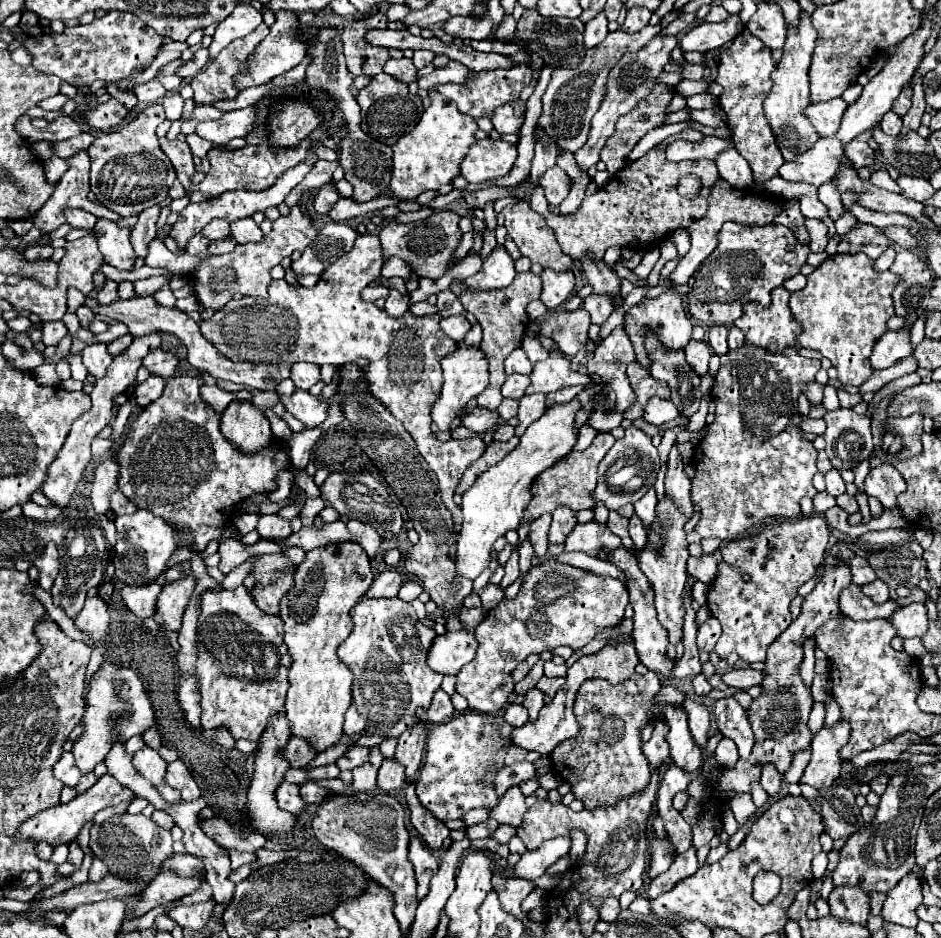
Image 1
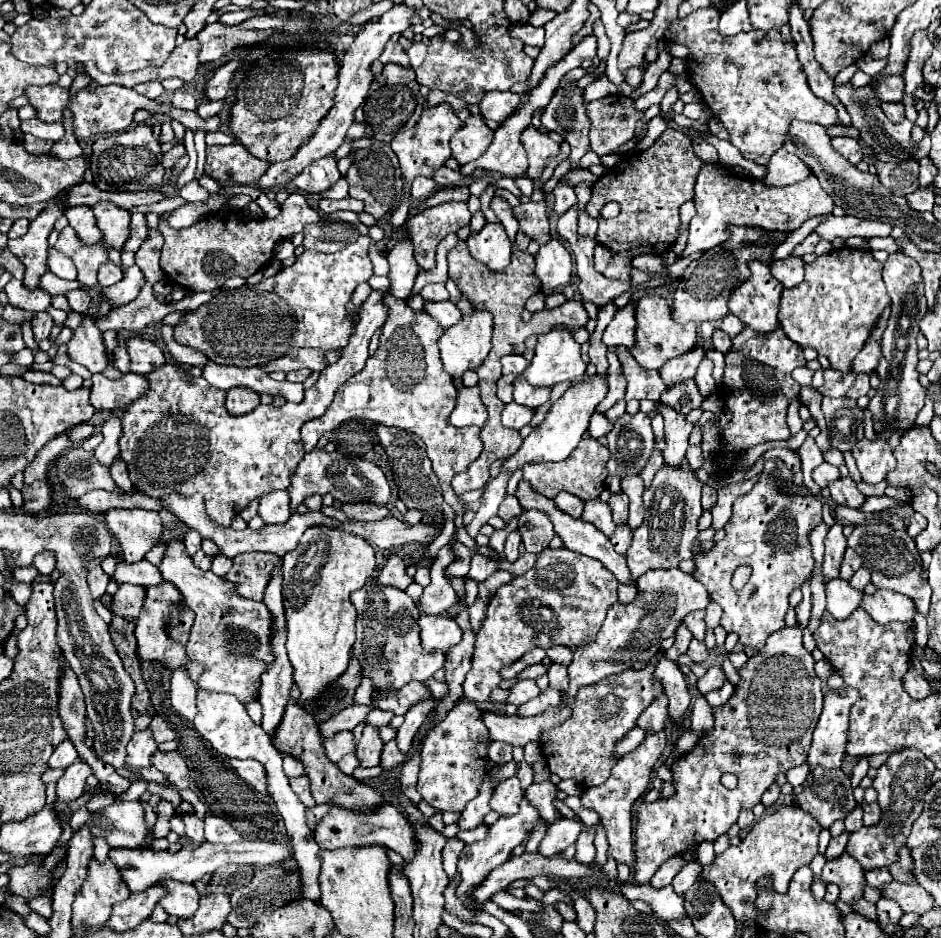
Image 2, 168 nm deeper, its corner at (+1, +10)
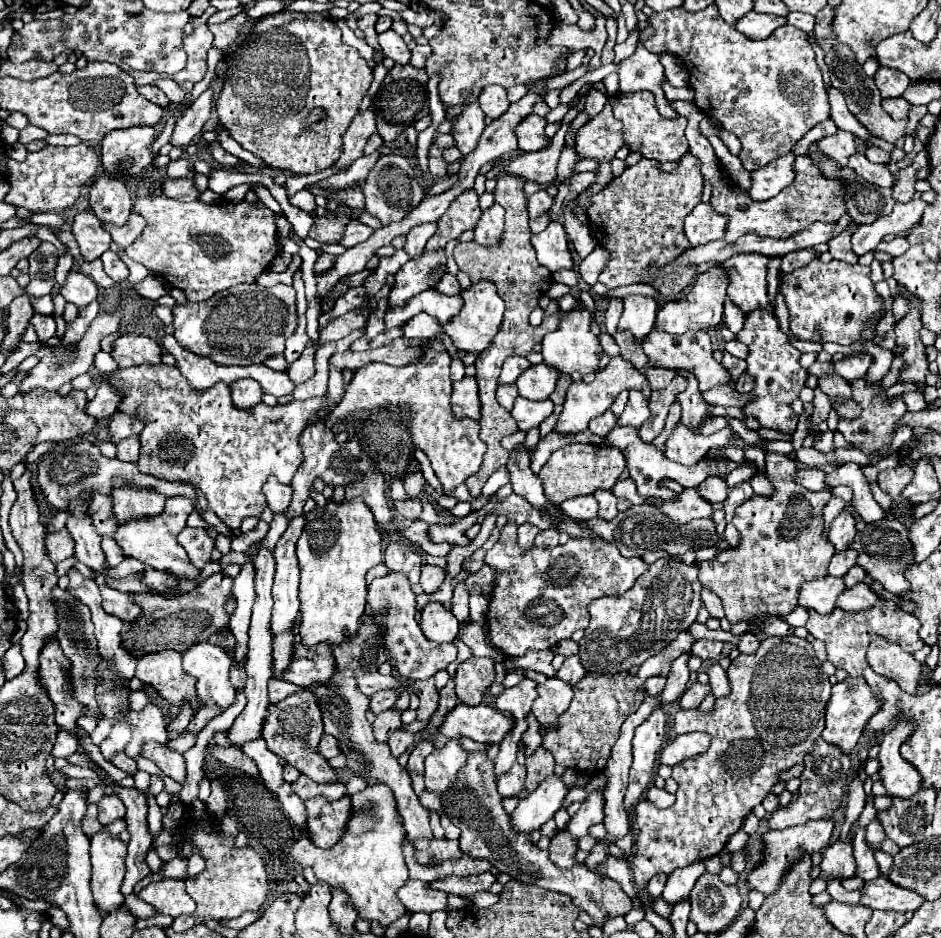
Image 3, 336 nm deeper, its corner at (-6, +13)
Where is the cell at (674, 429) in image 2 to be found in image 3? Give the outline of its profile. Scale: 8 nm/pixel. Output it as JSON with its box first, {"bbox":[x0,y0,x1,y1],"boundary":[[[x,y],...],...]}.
{"bbox":[677,371,709,433],"boundary":[[[679,371],[679,373],[689,379],[687,389],[677,395],[677,401],[681,403],[681,409],[683,409],[681,423],[683,425],[689,425],[689,429],[695,429],[695,433],[697,433],[699,431],[699,425],[703,423],[703,419],[709,413],[709,405],[703,401],[695,377],[691,373],[687,373],[687,371]]]}

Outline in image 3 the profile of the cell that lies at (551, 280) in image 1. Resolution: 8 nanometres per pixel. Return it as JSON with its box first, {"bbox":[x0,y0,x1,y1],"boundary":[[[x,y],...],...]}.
{"bbox":[531,221,573,273],"boundary":[[[559,221],[547,225],[539,235],[531,237],[531,243],[537,251],[537,261],[547,267],[551,273],[559,269],[573,269],[573,257],[569,251],[569,241],[565,229]]]}

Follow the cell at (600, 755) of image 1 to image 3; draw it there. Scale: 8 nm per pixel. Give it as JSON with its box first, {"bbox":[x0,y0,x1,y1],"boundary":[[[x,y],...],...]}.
{"bbox":[543,631,695,775],"boundary":[[[685,631],[679,633],[679,637],[675,641],[671,641],[661,653],[657,653],[655,657],[649,657],[639,667],[637,675],[631,675],[631,673],[615,673],[615,675],[587,673],[581,681],[577,681],[573,685],[575,697],[573,697],[567,713],[563,713],[563,717],[559,717],[557,729],[547,727],[543,731],[543,747],[547,751],[551,751],[553,759],[567,769],[575,769],[577,773],[591,773],[591,775],[601,773],[607,767],[607,761],[611,759],[611,745],[615,745],[623,721],[629,717],[629,713],[635,713],[639,709],[639,705],[643,703],[643,697],[647,695],[645,681],[651,675],[667,675],[671,661],[675,657],[679,657],[681,653],[689,651],[693,641],[695,639],[691,635],[687,635]]]}

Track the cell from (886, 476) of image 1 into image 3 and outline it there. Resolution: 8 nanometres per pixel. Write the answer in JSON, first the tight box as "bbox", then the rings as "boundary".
{"bbox":[837,377,907,465],"boundary":[[[865,377],[863,379],[857,379],[857,381],[851,381],[851,389],[853,389],[853,399],[863,407],[861,415],[857,419],[839,419],[839,427],[837,431],[847,439],[851,441],[853,447],[861,449],[867,457],[871,457],[871,465],[879,463],[881,459],[885,457],[875,457],[881,449],[889,447],[891,441],[893,441],[893,435],[895,435],[895,425],[899,423],[899,419],[903,417],[903,413],[907,413],[907,407],[903,403],[901,397],[895,397],[891,403],[887,403],[887,395],[883,389],[879,389],[879,385],[867,385]]]}

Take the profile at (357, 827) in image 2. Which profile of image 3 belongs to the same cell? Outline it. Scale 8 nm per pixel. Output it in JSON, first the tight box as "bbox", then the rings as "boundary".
{"bbox":[305,797,351,849],"boundary":[[[323,797],[305,801],[307,805],[307,833],[311,841],[321,849],[331,849],[351,819],[351,797],[339,801],[325,801]]]}

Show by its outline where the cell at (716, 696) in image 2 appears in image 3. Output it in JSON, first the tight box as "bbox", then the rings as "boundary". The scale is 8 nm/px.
{"bbox":[707,663,729,697],"boundary":[[[713,663],[709,669],[707,669],[707,675],[709,675],[709,683],[711,683],[711,687],[717,691],[717,689],[721,689],[721,693],[717,691],[713,691],[713,695],[715,697],[719,697],[719,695],[727,695],[729,693],[729,679],[727,679],[727,673],[721,669],[721,665],[719,663]]]}

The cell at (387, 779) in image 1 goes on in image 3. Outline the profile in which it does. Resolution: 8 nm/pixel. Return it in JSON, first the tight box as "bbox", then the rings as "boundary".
{"bbox":[387,731,415,757],"boundary":[[[395,731],[395,733],[391,735],[391,739],[387,741],[387,745],[391,747],[391,753],[393,753],[395,757],[399,757],[403,751],[407,751],[409,745],[413,745],[413,741],[415,741],[415,737],[413,737],[411,733]]]}

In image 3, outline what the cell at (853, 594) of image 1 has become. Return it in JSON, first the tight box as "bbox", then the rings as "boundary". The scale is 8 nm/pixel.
{"bbox":[799,577,845,613],"boundary":[[[823,577],[801,585],[799,591],[799,605],[807,609],[815,609],[819,613],[831,613],[835,611],[835,601],[839,593],[843,593],[845,585],[841,577]]]}

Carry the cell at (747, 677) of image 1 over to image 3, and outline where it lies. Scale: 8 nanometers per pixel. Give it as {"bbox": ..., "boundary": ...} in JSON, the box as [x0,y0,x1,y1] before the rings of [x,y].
{"bbox":[681,681,711,709],"boundary":[[[695,681],[695,683],[685,691],[685,695],[681,697],[681,709],[697,707],[709,693],[711,693],[711,685],[707,685],[707,683],[697,683],[697,681]]]}

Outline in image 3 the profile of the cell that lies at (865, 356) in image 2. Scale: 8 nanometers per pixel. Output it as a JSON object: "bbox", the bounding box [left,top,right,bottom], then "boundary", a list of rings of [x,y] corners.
{"bbox":[835,355,873,381],"boundary":[[[857,355],[857,357],[851,357],[851,359],[843,359],[843,361],[837,361],[835,363],[835,373],[845,377],[845,381],[855,381],[859,377],[865,377],[867,369],[871,367],[873,363],[873,357],[871,355]]]}

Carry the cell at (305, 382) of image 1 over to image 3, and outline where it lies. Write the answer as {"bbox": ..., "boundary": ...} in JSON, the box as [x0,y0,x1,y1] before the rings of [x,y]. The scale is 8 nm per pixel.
{"bbox":[287,343,315,383],"boundary":[[[309,343],[309,345],[305,347],[305,351],[301,353],[301,357],[299,357],[295,363],[289,365],[287,375],[291,377],[291,381],[295,381],[295,383],[303,383],[303,381],[307,381],[307,379],[311,379],[311,377],[315,375],[313,355],[315,355],[315,349],[313,349],[313,345]]]}

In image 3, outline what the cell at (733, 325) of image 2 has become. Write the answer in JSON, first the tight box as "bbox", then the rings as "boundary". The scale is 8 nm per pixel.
{"bbox":[723,299,745,335],"boundary":[[[727,299],[725,301],[725,317],[723,317],[723,323],[727,325],[727,329],[737,335],[739,329],[743,329],[743,321],[745,321],[745,313],[739,311],[731,299]]]}

